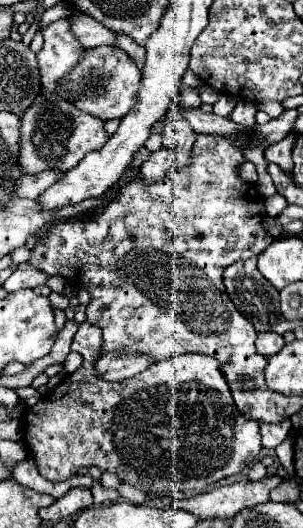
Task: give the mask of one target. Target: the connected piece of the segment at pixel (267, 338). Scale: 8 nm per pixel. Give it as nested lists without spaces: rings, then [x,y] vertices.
[[[259,333],[259,337],[257,337],[257,351],[265,357],[275,355],[279,349],[283,349],[283,345],[285,345],[285,341],[277,333]]]

